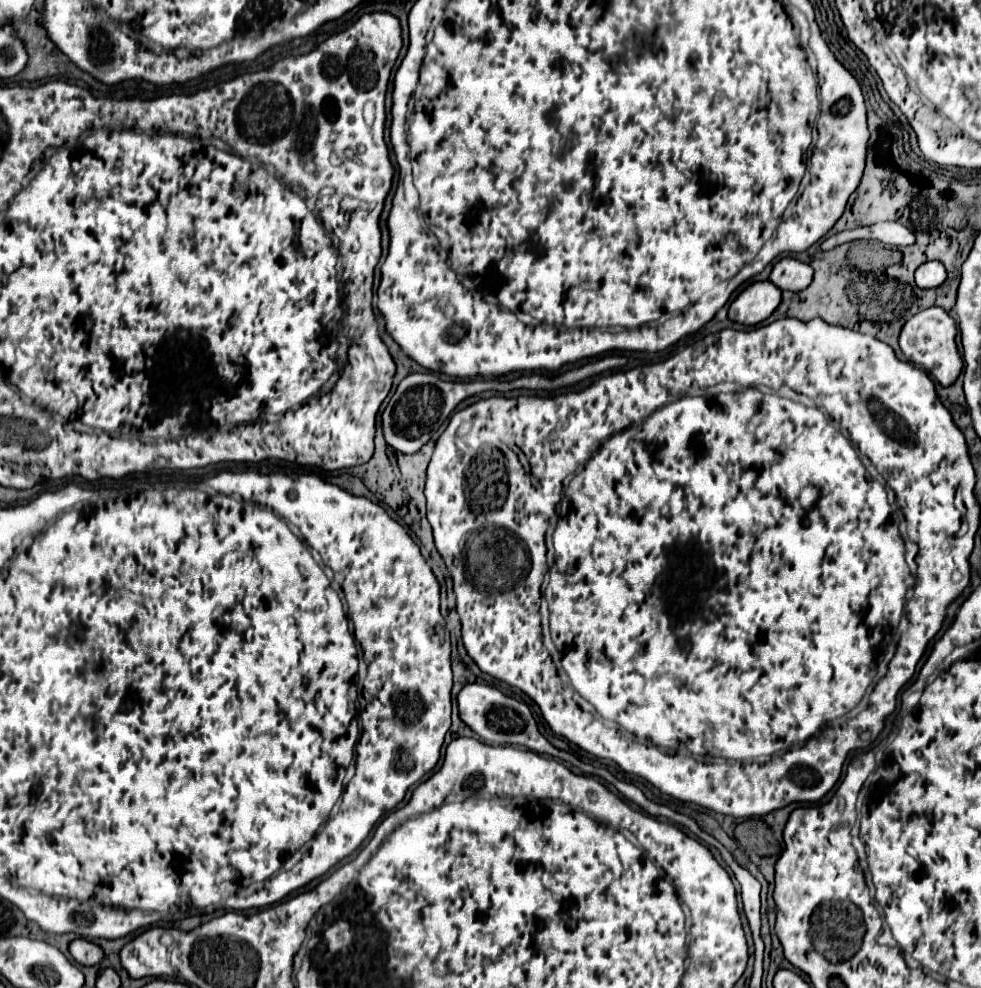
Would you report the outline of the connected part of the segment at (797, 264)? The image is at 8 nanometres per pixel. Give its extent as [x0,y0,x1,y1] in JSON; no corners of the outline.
[769,258,813,290]

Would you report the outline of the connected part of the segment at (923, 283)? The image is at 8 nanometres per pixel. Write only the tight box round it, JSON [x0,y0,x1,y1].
[915,262,947,288]

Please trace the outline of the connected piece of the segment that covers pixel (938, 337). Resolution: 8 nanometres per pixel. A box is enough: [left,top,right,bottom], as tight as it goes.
[899,306,963,386]

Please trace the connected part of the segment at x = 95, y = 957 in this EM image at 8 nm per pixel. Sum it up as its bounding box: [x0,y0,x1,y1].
[69,938,103,966]

